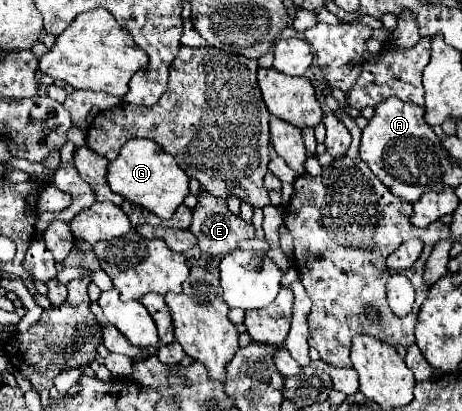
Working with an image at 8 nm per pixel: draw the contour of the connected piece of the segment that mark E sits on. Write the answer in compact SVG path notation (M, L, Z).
M202 189L200 195L198 195L198 205L194 207L194 217L192 217L190 231L198 239L200 251L204 251L208 255L226 255L226 253L238 249L238 245L242 241L248 241L248 239L256 237L256 231L254 231L252 223L246 223L240 215L234 215L228 209L226 199L214 197L206 189Z

